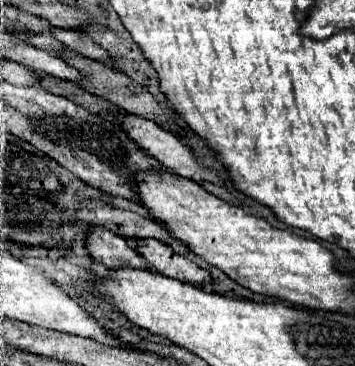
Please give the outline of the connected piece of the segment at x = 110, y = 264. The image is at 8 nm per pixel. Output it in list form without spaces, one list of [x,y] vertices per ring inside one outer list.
[[[102,226],[90,228],[86,238],[86,250],[96,262],[102,262],[106,268],[120,268],[120,266],[148,268],[144,258],[136,252],[132,240],[116,236]]]

